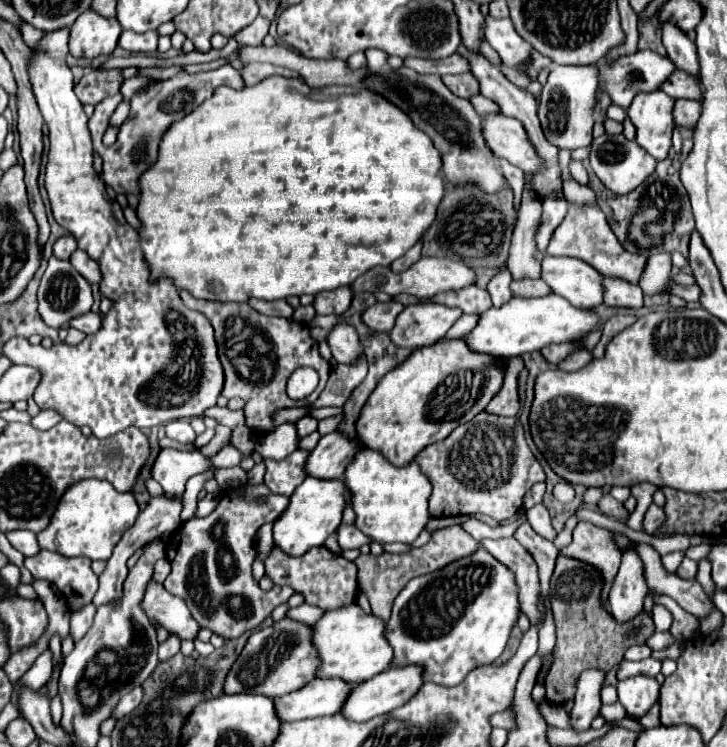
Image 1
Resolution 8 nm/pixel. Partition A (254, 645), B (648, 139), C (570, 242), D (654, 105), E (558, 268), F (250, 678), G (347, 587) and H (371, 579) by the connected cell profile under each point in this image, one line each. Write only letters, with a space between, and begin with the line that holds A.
A F
B D
C
E
G
H

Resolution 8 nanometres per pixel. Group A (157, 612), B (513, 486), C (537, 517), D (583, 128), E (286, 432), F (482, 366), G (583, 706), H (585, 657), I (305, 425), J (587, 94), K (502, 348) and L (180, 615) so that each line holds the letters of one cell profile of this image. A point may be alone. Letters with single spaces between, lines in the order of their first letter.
A L
B
C
D J
E
F
G
H
I
K

